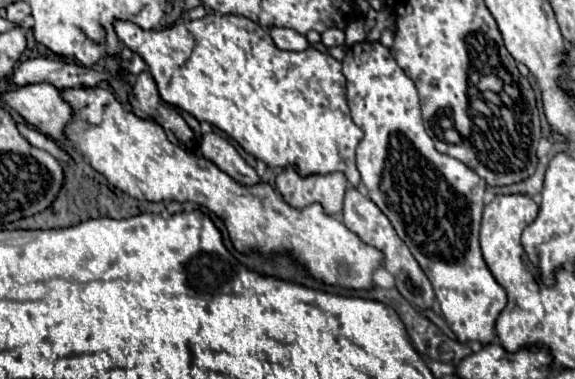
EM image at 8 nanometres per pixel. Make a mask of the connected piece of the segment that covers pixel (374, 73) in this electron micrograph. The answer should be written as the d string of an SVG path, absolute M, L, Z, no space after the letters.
M368 40L354 44L348 48L342 64L342 72L348 80L346 96L352 120L364 130L364 138L356 150L356 162L370 200L386 214L396 234L406 242L408 250L428 276L440 302L440 310L456 338L460 342L478 342L482 346L492 344L496 338L496 320L508 300L504 288L490 274L478 242L486 182L460 160L436 152L432 138L424 130L416 86L396 64L386 46Z

